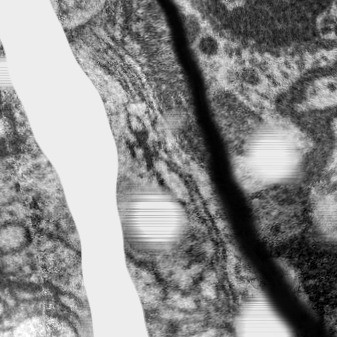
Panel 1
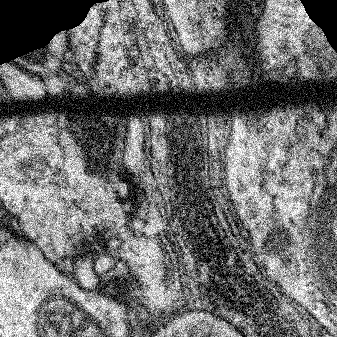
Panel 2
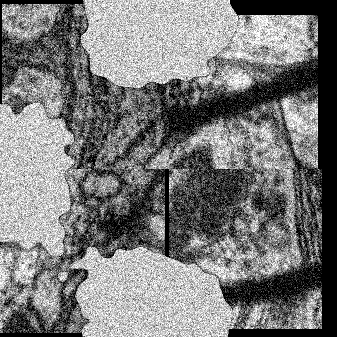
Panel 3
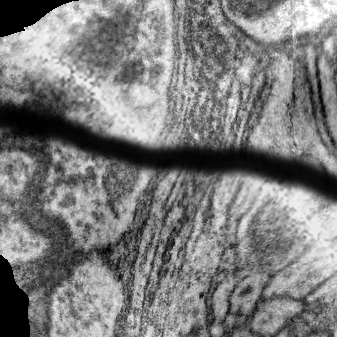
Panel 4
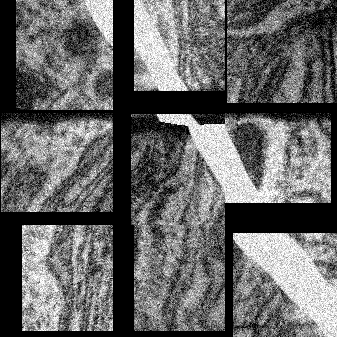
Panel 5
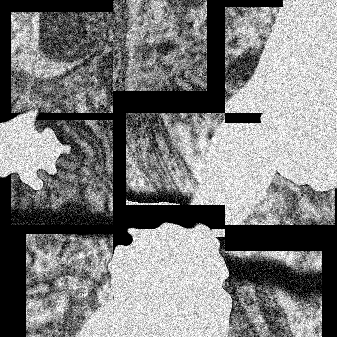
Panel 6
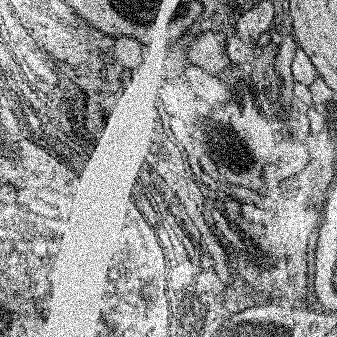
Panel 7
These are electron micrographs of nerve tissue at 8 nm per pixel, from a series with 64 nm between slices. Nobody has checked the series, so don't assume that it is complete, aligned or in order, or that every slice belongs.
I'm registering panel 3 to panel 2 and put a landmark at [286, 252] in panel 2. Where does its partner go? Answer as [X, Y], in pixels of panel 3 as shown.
[268, 189]

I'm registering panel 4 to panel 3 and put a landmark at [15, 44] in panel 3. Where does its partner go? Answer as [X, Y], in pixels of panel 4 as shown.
[90, 237]

